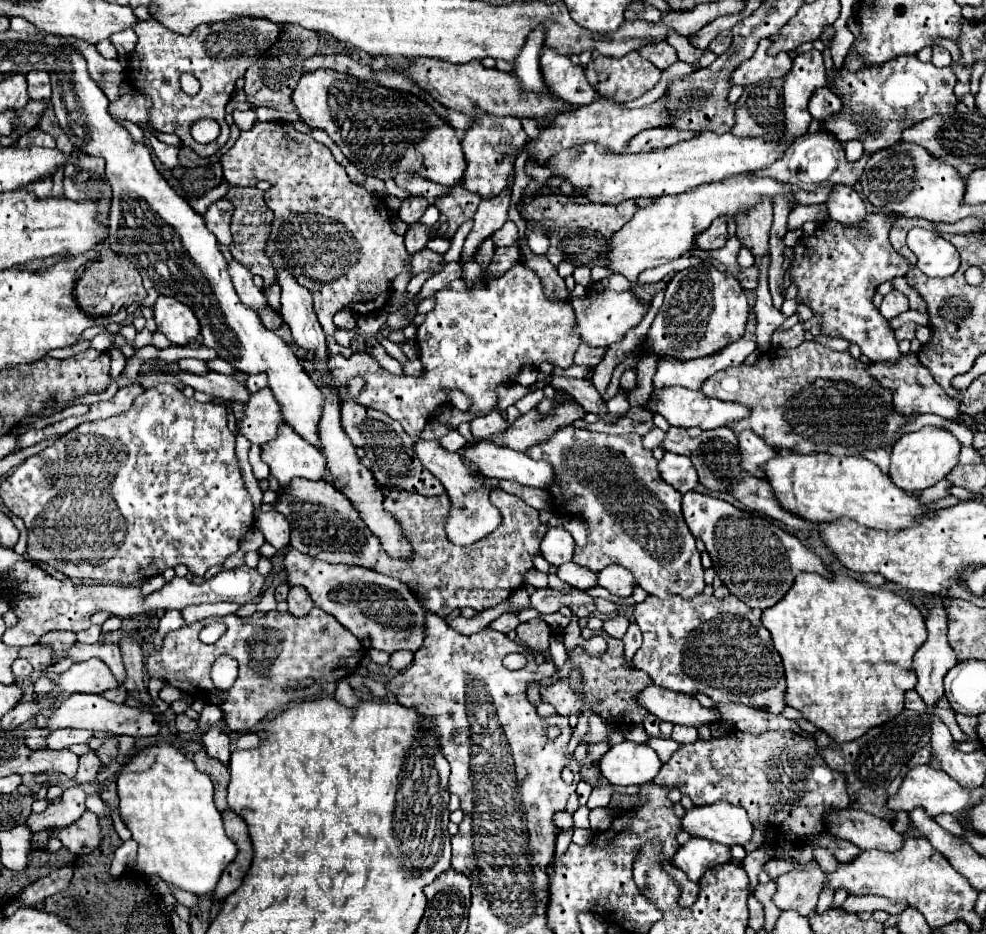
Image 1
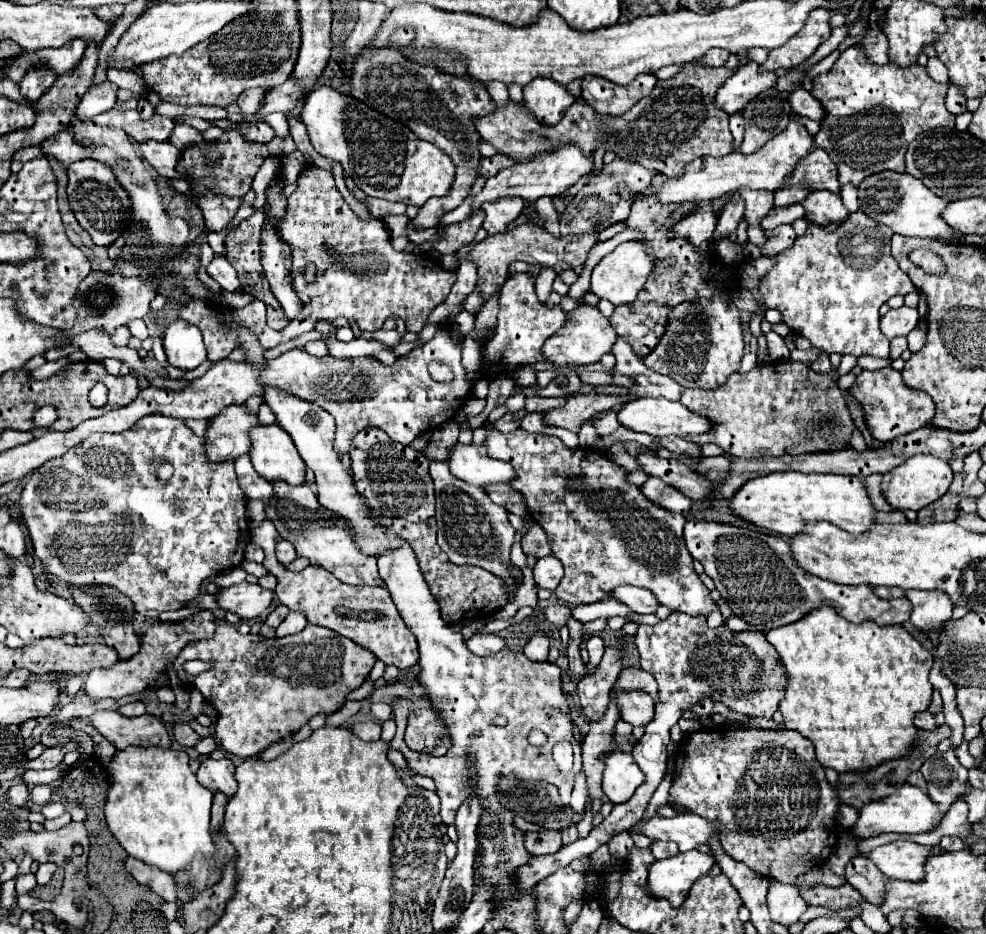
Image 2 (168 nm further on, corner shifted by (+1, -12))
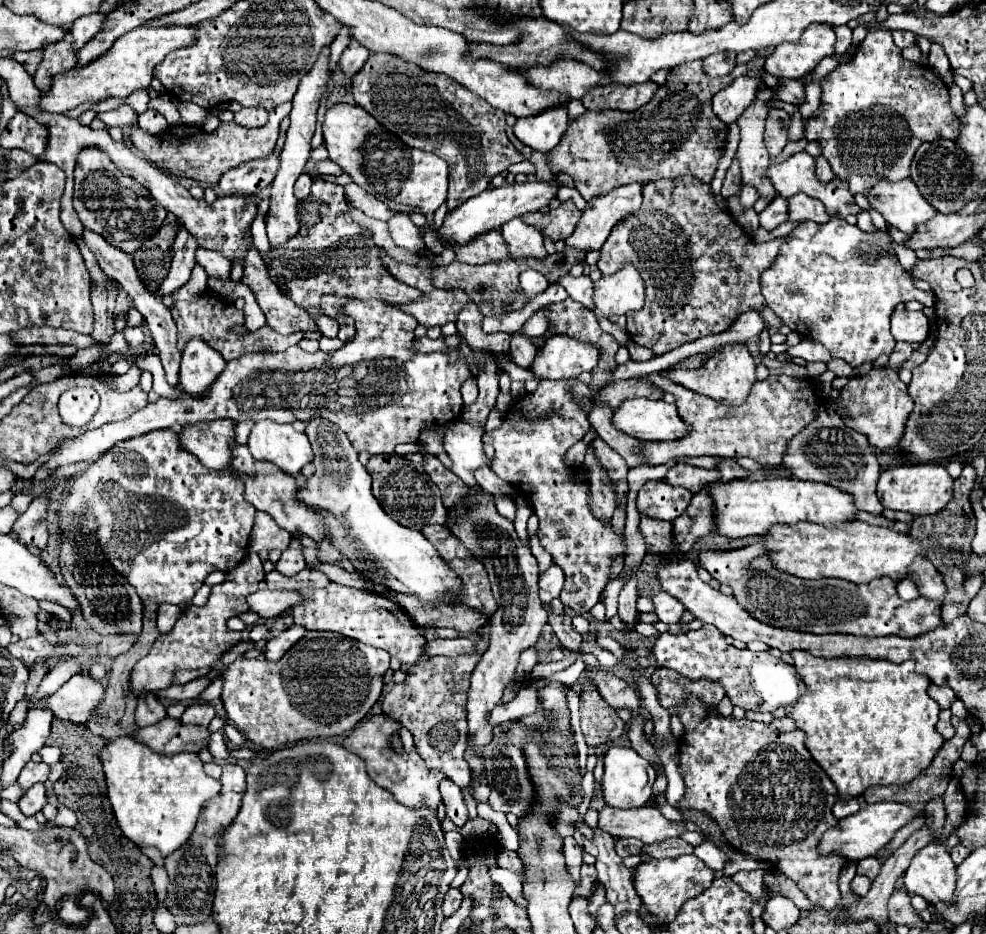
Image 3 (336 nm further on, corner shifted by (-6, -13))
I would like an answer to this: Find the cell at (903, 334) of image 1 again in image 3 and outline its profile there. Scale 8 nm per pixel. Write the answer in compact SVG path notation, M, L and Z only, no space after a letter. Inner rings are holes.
M896 342L896 348L894 348L894 352L890 354L888 368L898 368L904 360L908 360L908 358L910 358L912 350L914 350L914 348L912 348L908 342Z

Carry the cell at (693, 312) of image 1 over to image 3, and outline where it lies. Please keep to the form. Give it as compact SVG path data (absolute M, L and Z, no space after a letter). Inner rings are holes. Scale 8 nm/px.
M726 344L726 346L722 346L722 350L710 354L706 358L706 362L698 368L688 368L682 364L682 366L666 370L666 374L672 382L682 384L684 388L694 390L698 394L710 396L710 398L714 398L726 406L738 406L746 400L746 396L748 396L748 392L756 380L754 372L756 372L756 364L754 364L746 344Z

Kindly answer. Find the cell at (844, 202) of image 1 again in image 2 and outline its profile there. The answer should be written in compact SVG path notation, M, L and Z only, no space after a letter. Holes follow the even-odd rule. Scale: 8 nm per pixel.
M811 191L803 201L805 219L817 225L829 225L833 221L845 221L849 211L845 209L841 197L831 191Z

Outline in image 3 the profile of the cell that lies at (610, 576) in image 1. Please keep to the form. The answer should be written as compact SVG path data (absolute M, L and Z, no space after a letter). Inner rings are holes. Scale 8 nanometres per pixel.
M656 592L656 594L652 594L652 602L654 602L654 614L662 622L666 622L666 624L680 622L684 606L680 602L676 602L676 598L672 598L666 592Z

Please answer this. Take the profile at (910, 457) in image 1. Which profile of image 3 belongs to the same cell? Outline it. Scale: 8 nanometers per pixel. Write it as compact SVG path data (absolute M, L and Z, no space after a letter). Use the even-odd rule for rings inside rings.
M938 462L920 464L920 466L904 464L892 470L884 470L880 474L878 498L886 508L910 512L912 516L924 516L924 514L940 512L952 500L952 486L954 486L954 478Z

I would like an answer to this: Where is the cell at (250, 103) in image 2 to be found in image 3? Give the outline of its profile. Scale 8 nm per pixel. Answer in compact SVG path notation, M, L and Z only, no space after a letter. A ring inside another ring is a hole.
M250 106L250 108L242 108L240 112L236 112L234 116L236 124L240 126L248 126L248 128L258 128L264 126L268 120L268 112L262 106Z

